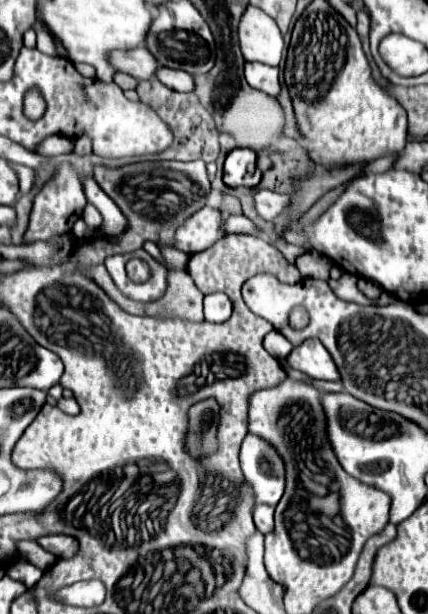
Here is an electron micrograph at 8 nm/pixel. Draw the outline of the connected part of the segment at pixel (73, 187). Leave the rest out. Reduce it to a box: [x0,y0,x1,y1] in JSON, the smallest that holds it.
[25,165,87,243]

